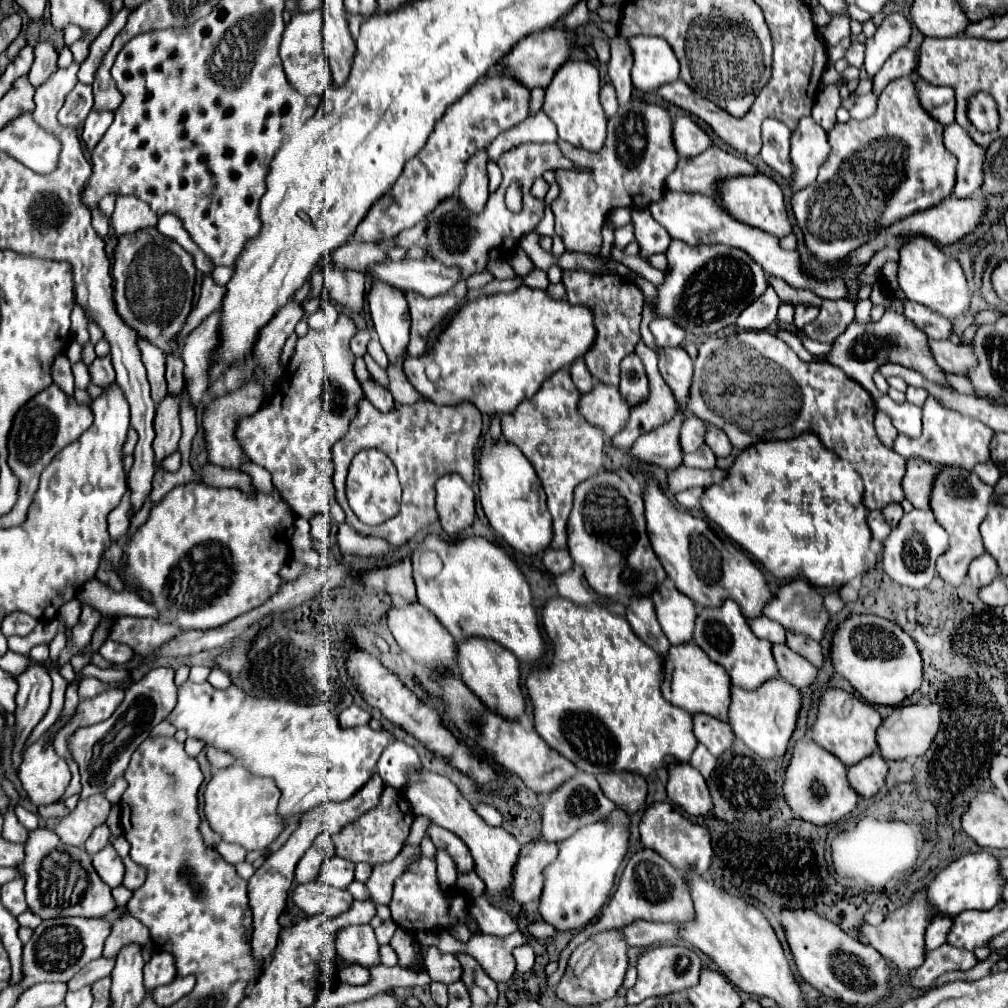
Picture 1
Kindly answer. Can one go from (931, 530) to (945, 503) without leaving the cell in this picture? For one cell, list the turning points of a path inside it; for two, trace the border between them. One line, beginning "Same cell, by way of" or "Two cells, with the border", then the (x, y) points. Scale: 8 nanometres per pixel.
Two cells, with the border (930, 509), (936, 516), (937, 522), (941, 523), (941, 526), (945, 528), (949, 535), (947, 551), (941, 554), (940, 559), (936, 563), (937, 576)

